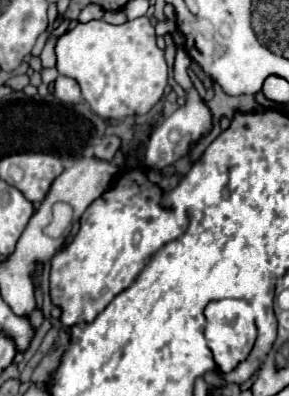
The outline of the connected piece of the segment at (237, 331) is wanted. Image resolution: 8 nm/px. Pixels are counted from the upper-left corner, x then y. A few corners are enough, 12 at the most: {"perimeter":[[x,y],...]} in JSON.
{"perimeter":[[243,299],[213,301],[207,337],[217,375],[249,357],[255,317]]}

